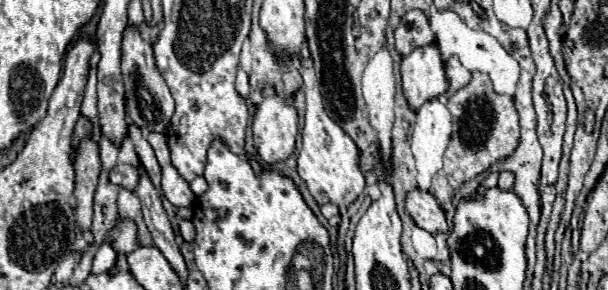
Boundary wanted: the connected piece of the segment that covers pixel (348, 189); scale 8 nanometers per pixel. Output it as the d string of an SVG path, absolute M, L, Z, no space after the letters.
M306 61L304 77L304 93L306 93L306 115L304 115L304 129L302 129L302 151L298 155L298 175L304 179L310 195L322 207L324 203L336 205L340 211L346 211L350 203L364 191L366 179L360 169L360 149L356 143L336 125L326 113L320 81L314 75L312 61Z

